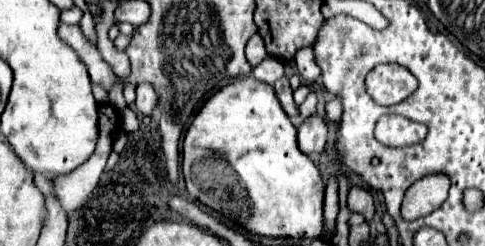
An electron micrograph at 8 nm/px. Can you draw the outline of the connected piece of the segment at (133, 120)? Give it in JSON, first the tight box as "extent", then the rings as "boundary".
{"extent":[120,108,140,133],"boundary":[[[122,108],[120,110],[120,125],[124,132],[131,133],[140,128],[140,120],[130,108]]]}

